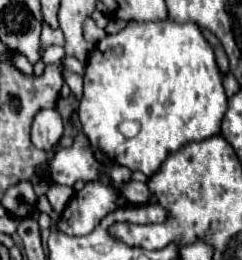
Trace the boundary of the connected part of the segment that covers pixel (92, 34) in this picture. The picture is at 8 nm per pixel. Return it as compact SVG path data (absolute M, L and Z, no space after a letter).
M86 18L86 20L84 20L84 38L86 38L88 42L96 44L96 42L102 40L104 36L106 36L106 32L104 32L102 28L98 28L92 18Z

